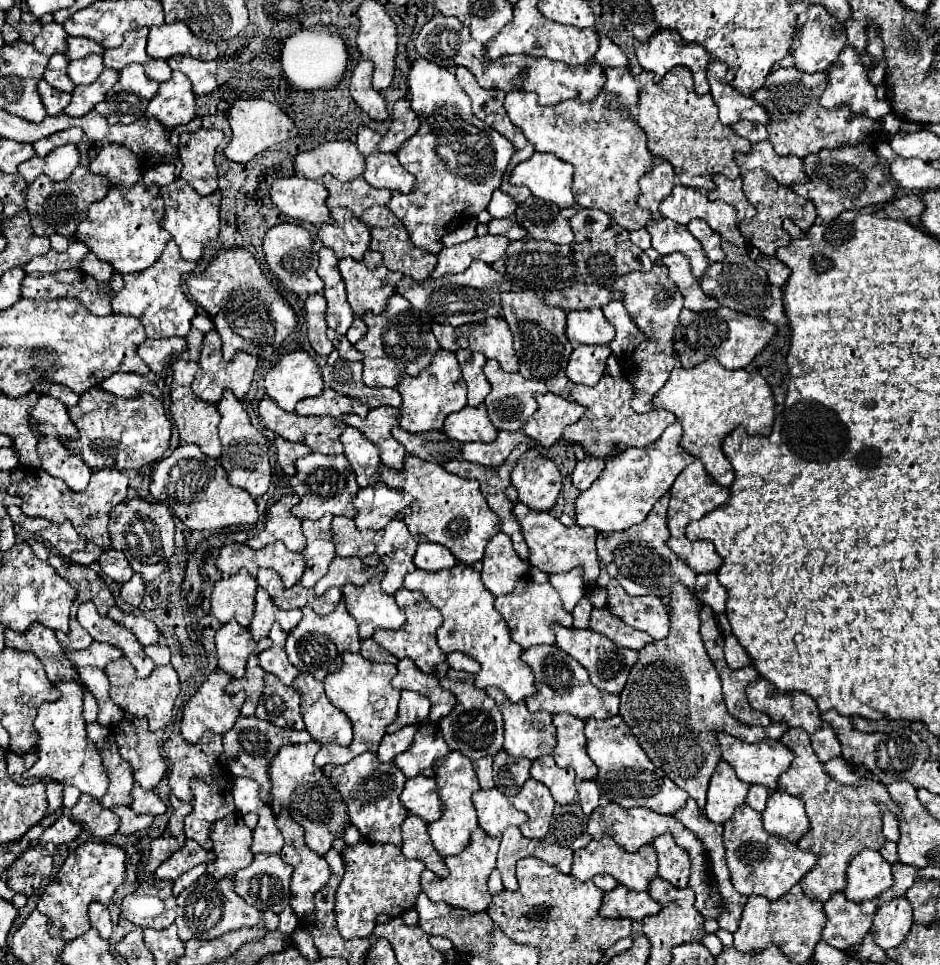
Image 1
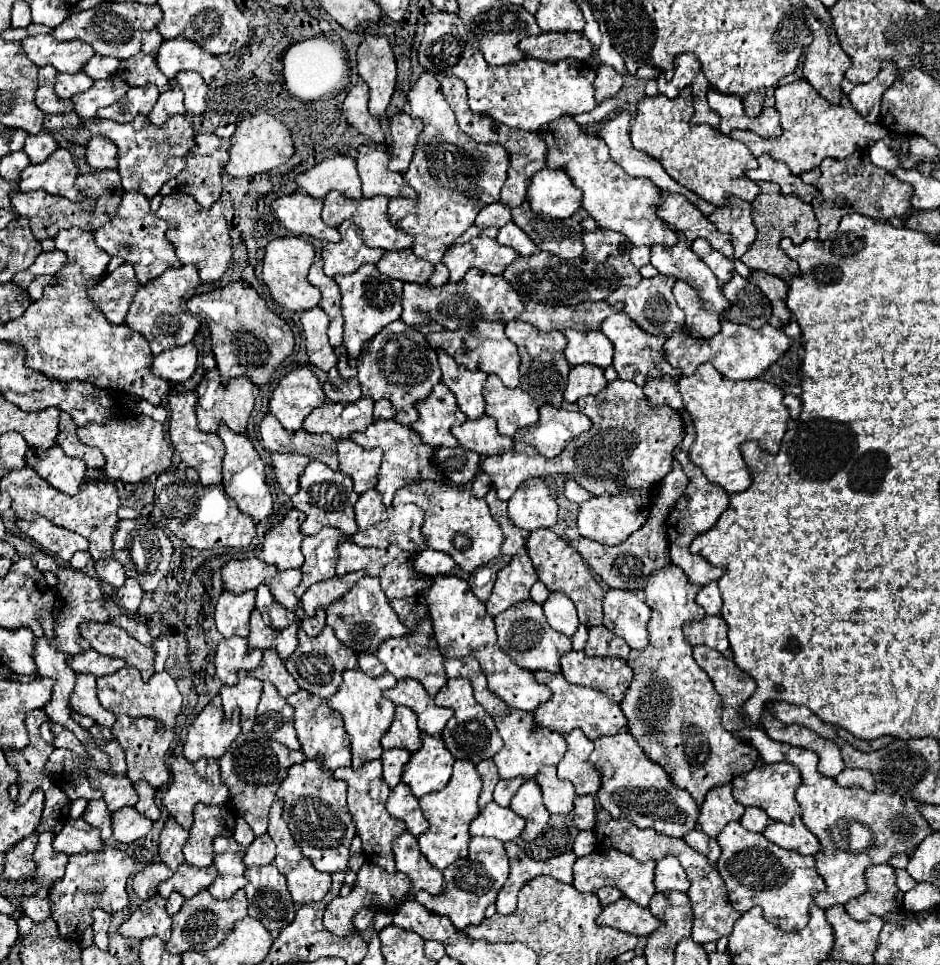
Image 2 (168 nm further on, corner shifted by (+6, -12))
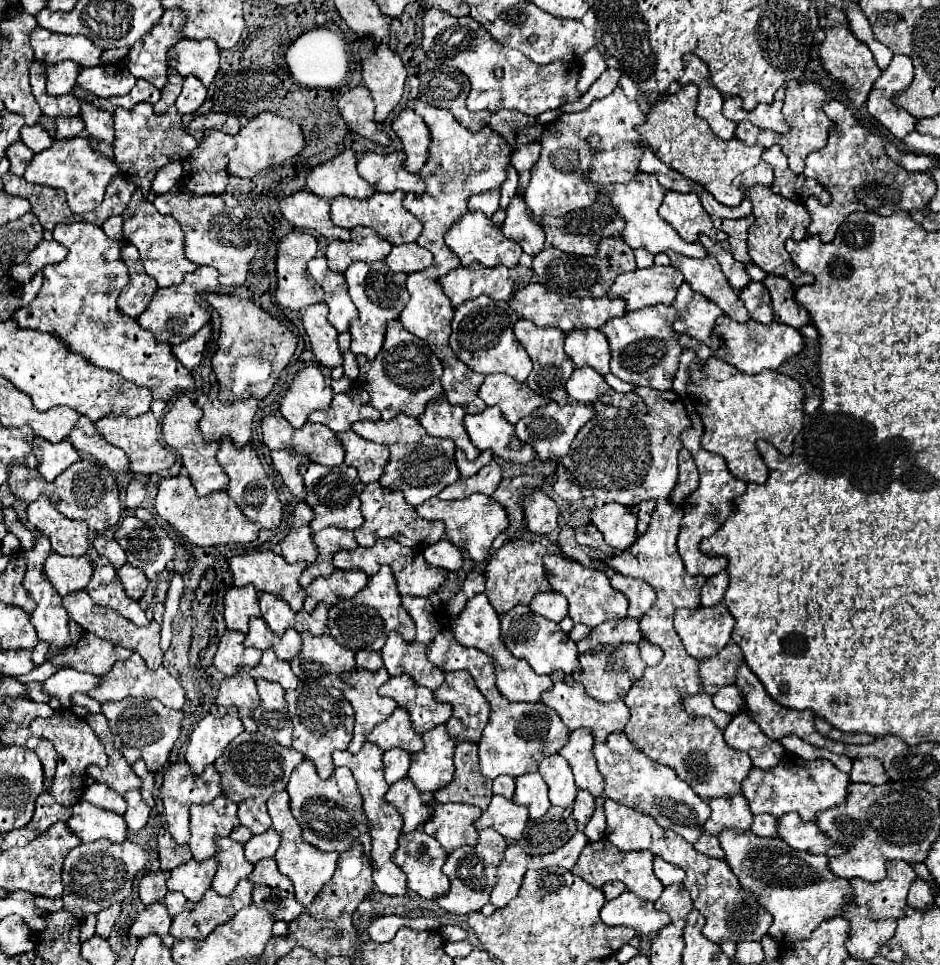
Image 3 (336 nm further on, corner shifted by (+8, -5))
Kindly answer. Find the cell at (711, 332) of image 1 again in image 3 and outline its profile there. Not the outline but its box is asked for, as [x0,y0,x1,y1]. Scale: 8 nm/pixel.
[715,315,805,375]

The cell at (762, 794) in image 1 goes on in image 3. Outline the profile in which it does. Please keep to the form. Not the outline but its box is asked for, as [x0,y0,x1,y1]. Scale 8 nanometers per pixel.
[751,815,779,837]

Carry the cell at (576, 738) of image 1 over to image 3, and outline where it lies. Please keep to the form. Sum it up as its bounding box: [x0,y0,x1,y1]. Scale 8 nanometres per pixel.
[559,729,603,797]

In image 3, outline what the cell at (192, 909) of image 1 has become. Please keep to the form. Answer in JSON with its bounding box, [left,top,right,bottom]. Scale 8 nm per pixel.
[171,879,253,941]

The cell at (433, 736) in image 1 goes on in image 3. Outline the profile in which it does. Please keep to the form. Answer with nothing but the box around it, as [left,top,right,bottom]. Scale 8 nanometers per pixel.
[409,725,455,793]

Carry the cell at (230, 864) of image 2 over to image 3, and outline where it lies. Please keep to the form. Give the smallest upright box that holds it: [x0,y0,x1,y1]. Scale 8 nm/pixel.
[213,837,253,895]

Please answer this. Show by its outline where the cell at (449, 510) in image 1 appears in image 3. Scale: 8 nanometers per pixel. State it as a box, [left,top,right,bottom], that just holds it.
[417,493,509,561]

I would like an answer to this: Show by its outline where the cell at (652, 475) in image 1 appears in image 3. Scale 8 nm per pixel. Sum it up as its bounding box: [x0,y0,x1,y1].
[591,503,637,549]

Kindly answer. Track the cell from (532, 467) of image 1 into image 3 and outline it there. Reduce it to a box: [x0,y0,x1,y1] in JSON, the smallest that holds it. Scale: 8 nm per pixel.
[523,489,557,535]

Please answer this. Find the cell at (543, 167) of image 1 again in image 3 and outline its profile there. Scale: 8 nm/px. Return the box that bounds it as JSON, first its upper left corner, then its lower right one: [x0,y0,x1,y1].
[523,87,645,217]

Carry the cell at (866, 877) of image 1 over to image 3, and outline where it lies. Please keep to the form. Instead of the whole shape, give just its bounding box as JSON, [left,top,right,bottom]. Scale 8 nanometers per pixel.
[850,861,917,919]

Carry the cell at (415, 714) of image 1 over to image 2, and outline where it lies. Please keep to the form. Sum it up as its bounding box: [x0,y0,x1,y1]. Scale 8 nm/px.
[381,706,421,752]

